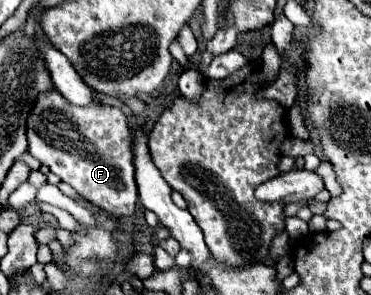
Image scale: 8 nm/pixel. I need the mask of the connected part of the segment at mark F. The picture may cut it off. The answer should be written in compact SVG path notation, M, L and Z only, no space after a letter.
M57 89L41 93L27 119L29 153L69 183L79 195L107 209L111 215L127 217L137 209L137 183L133 181L133 153L127 117L121 109L95 101L87 109L69 105Z

